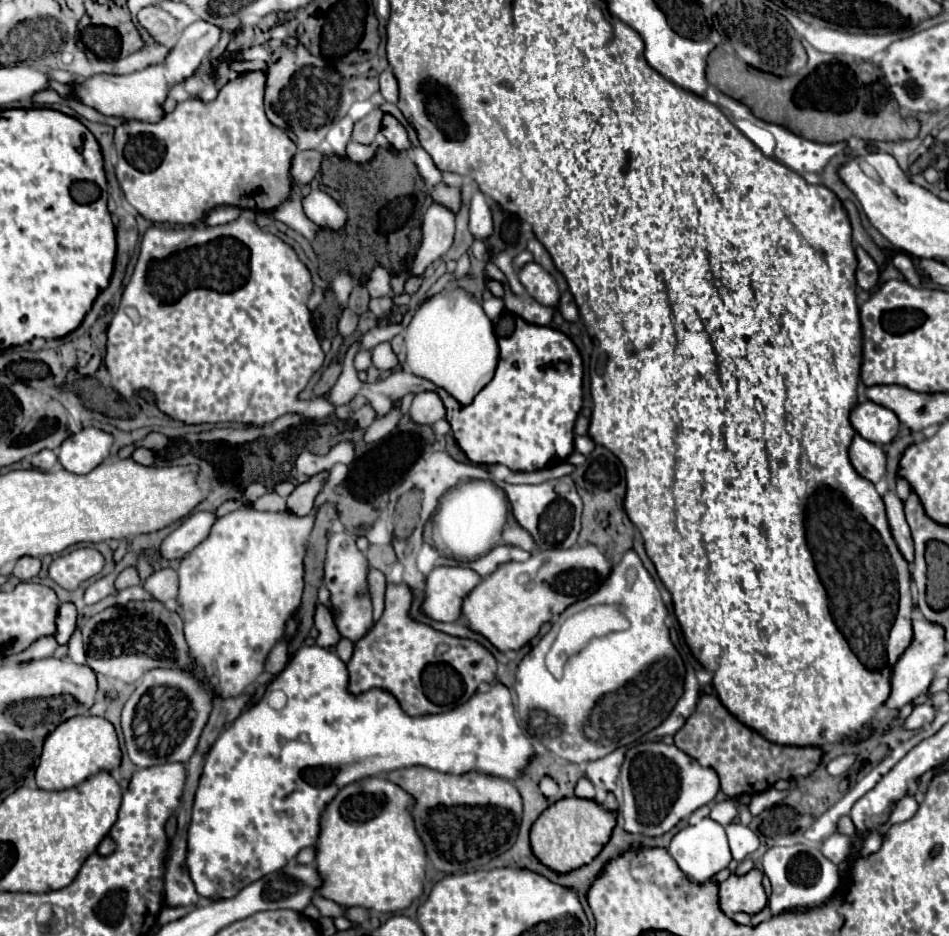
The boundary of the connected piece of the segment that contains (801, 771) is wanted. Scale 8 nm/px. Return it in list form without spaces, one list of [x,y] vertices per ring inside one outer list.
[[[703,695],[697,703],[697,711],[687,719],[687,723],[675,733],[675,745],[685,751],[687,755],[691,755],[693,759],[697,759],[701,765],[709,765],[717,771],[719,779],[721,779],[721,791],[727,797],[737,797],[737,795],[755,795],[761,791],[767,791],[775,785],[777,779],[795,779],[795,777],[805,777],[811,771],[815,771],[815,767],[821,763],[825,751],[821,747],[787,747],[787,745],[775,745],[769,743],[763,735],[759,735],[757,731],[753,731],[751,727],[743,725],[735,715],[731,715],[727,711],[727,707],[719,701],[719,697],[715,695]]]

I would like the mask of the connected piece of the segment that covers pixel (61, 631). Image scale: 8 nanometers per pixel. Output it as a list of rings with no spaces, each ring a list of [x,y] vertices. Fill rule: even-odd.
[[[61,603],[55,625],[57,625],[57,631],[55,631],[57,643],[59,645],[67,643],[69,637],[73,635],[73,631],[77,629],[77,607],[73,603]]]

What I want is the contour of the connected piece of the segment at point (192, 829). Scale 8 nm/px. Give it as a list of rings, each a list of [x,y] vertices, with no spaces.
[[[303,645],[271,681],[275,689],[287,693],[287,705],[275,711],[263,697],[251,709],[243,711],[215,741],[199,779],[193,817],[187,829],[185,865],[201,897],[213,901],[235,897],[245,883],[281,869],[287,861],[295,859],[303,847],[315,845],[321,811],[347,783],[411,765],[455,775],[483,771],[503,779],[517,779],[535,753],[517,725],[511,693],[501,683],[491,685],[489,691],[477,691],[467,703],[447,713],[411,717],[399,707],[391,693],[371,689],[361,695],[351,695],[347,691],[347,681],[347,667],[335,651],[319,645]]]

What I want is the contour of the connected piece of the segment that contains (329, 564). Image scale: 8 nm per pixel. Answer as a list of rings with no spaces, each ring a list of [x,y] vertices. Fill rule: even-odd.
[[[337,533],[329,537],[327,559],[325,559],[325,587],[331,593],[331,607],[335,611],[334,621],[341,637],[357,641],[373,625],[373,609],[369,597],[369,563],[357,549],[355,537],[349,533]],[[351,559],[351,565],[349,565]]]

